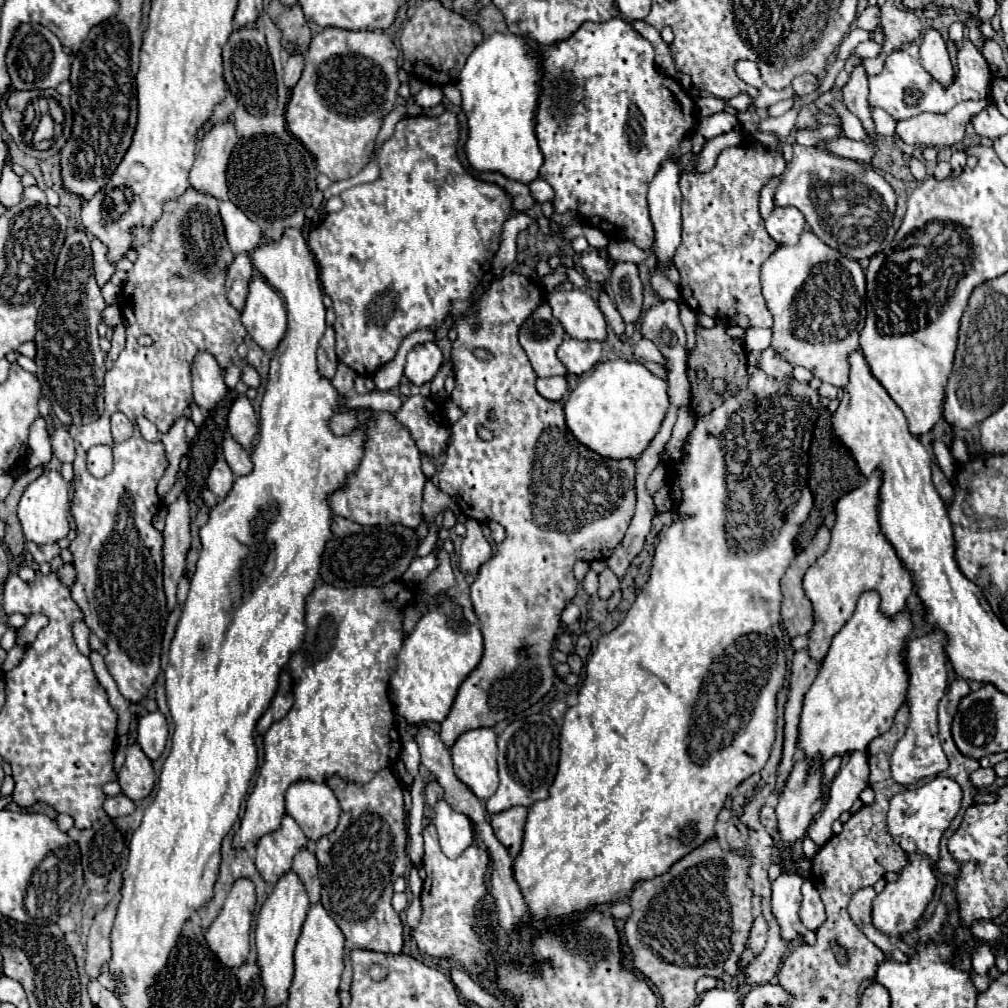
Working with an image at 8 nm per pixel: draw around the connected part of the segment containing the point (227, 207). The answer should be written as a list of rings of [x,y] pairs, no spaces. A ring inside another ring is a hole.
[[[231,200],[221,202],[219,210],[221,210],[225,234],[227,234],[233,254],[251,252],[261,244],[261,240],[263,240],[261,228],[253,220],[249,220]]]

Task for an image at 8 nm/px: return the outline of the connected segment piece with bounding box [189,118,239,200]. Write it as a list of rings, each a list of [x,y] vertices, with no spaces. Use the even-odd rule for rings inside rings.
[[[231,118],[211,126],[205,132],[195,164],[189,174],[193,188],[201,188],[201,192],[209,192],[219,200],[227,198],[225,172],[227,172],[231,150],[237,144],[237,140],[239,140],[239,134]]]

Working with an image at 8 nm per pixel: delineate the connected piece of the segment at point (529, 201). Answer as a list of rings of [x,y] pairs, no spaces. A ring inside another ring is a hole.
[[[475,172],[475,178],[487,180],[487,182],[495,182],[501,188],[505,188],[505,192],[511,196],[515,212],[527,212],[529,208],[535,206],[535,200],[533,200],[533,196],[529,192],[529,186],[523,184],[523,182],[509,180],[503,174],[499,174],[499,172]]]

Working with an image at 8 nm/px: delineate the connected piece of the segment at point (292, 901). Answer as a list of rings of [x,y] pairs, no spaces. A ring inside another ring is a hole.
[[[289,870],[285,872],[273,890],[269,892],[267,900],[263,902],[257,926],[255,926],[255,942],[257,942],[257,962],[261,966],[261,980],[265,984],[265,1002],[267,1006],[277,1006],[287,1002],[289,996],[289,984],[293,980],[293,950],[301,932],[301,926],[305,922],[305,914],[309,910],[309,896],[307,890],[297,876],[297,872]]]

